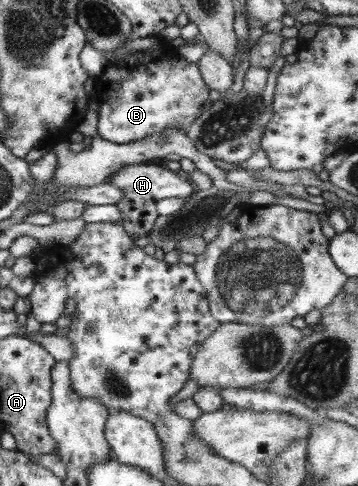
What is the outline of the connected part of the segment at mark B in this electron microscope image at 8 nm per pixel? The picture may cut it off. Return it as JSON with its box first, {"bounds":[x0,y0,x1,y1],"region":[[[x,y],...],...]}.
{"bounds":[92,38,211,144],"region":[[[157,38],[158,42],[151,48],[132,53],[123,52],[127,41],[118,44],[112,50],[116,64],[94,77],[92,97],[99,103],[97,132],[100,138],[130,144],[162,134],[168,128],[187,130],[209,101],[211,89],[204,83],[198,64],[182,60],[171,42]]]}

